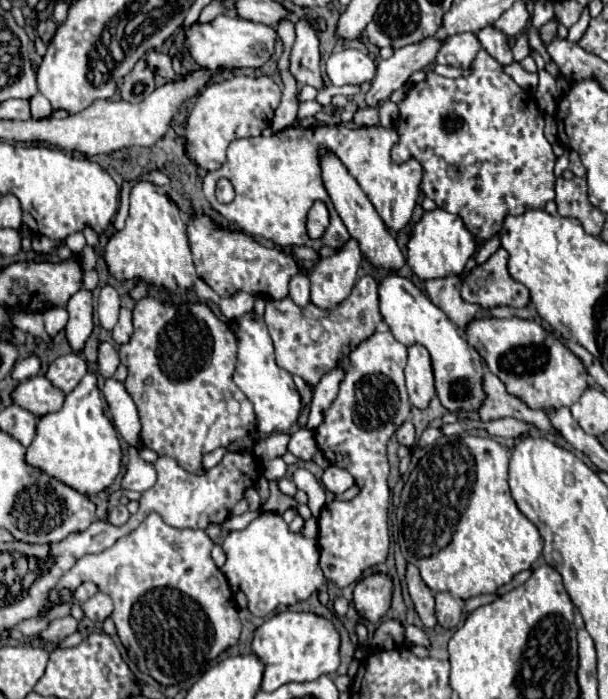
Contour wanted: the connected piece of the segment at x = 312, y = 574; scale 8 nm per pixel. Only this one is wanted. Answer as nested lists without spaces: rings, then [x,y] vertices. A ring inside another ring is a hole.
[[[261,512],[247,528],[229,532],[223,540],[223,550],[227,560],[221,570],[231,586],[245,592],[249,610],[255,616],[267,616],[277,606],[291,606],[307,600],[325,582],[319,568],[317,542],[303,534],[289,532],[285,520],[273,512]]]

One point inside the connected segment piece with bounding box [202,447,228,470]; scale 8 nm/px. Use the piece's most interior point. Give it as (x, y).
(210, 460)

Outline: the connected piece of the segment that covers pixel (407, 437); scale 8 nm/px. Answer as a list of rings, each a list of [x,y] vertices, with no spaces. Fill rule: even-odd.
[[[403,422],[403,424],[397,428],[395,436],[397,436],[397,440],[399,440],[403,446],[413,448],[413,444],[415,444],[415,428],[413,428],[411,422]]]

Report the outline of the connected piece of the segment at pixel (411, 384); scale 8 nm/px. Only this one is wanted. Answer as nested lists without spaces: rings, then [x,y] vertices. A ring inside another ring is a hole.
[[[419,344],[409,348],[409,360],[405,366],[405,380],[407,380],[407,392],[409,392],[411,404],[419,410],[427,408],[431,398],[435,396],[433,368],[431,368],[429,352],[425,352],[425,348],[421,348]]]

